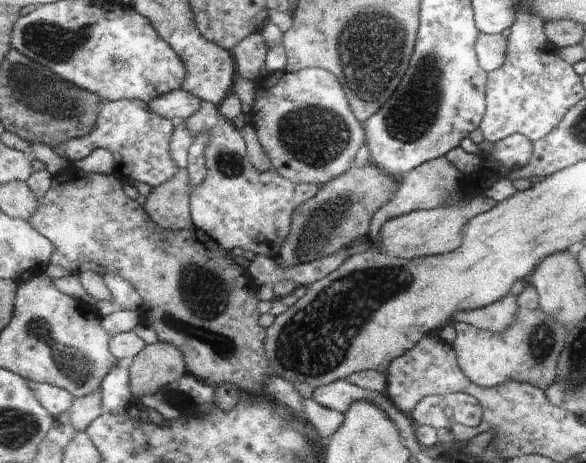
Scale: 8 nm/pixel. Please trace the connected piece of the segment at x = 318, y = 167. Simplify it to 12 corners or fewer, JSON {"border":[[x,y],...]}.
{"border":[[317,67],[258,86],[249,122],[273,169],[320,187],[366,144]]}

